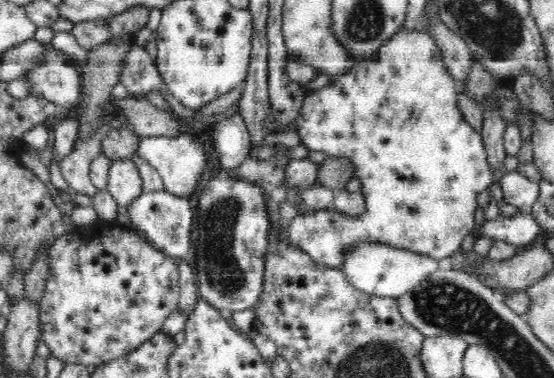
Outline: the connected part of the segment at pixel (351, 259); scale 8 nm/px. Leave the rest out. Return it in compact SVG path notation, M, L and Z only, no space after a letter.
M358 241L345 250L341 268L338 269L341 269L341 272L347 277L347 282L354 289L366 294L366 296L397 299L398 296L410 292L412 288L416 288L418 284L424 282L432 272L436 272L438 261L384 243Z

